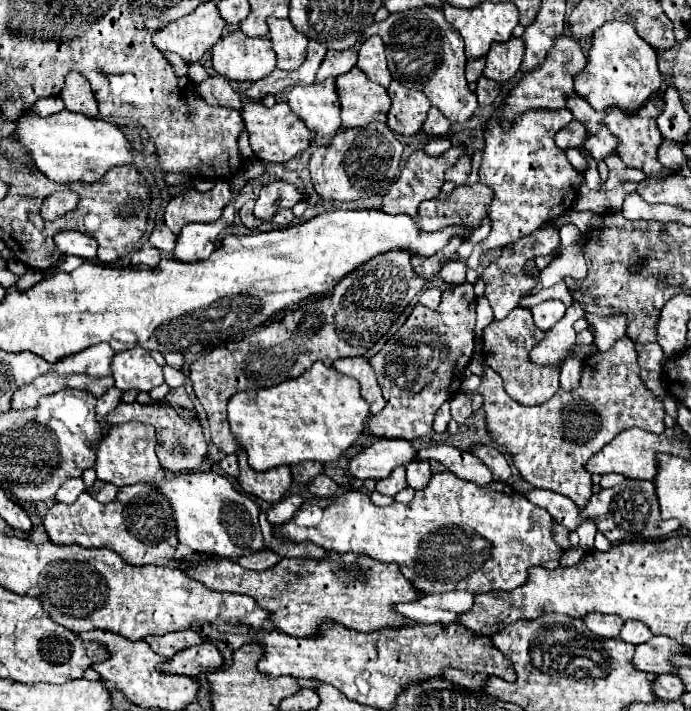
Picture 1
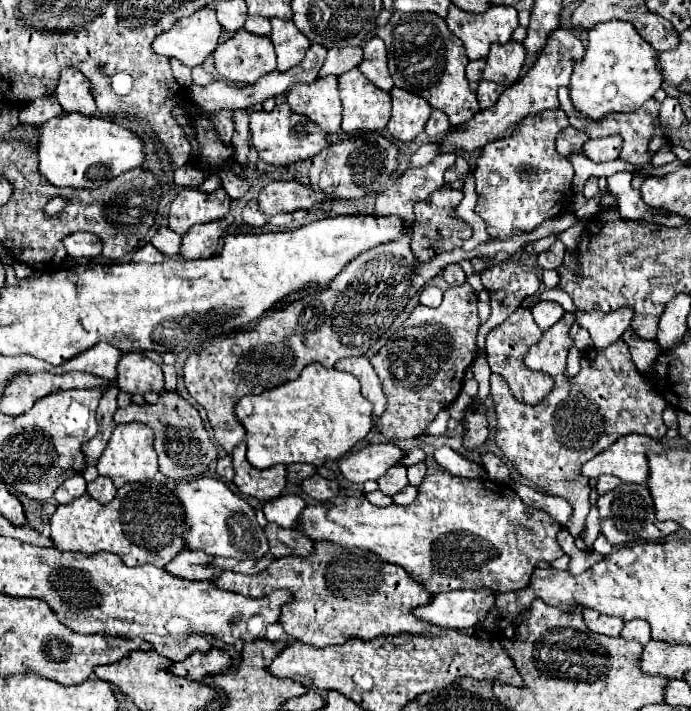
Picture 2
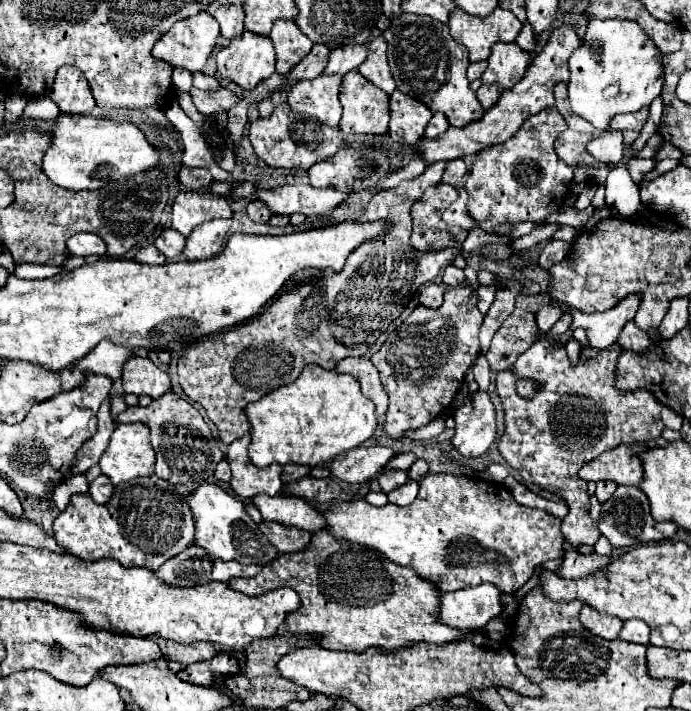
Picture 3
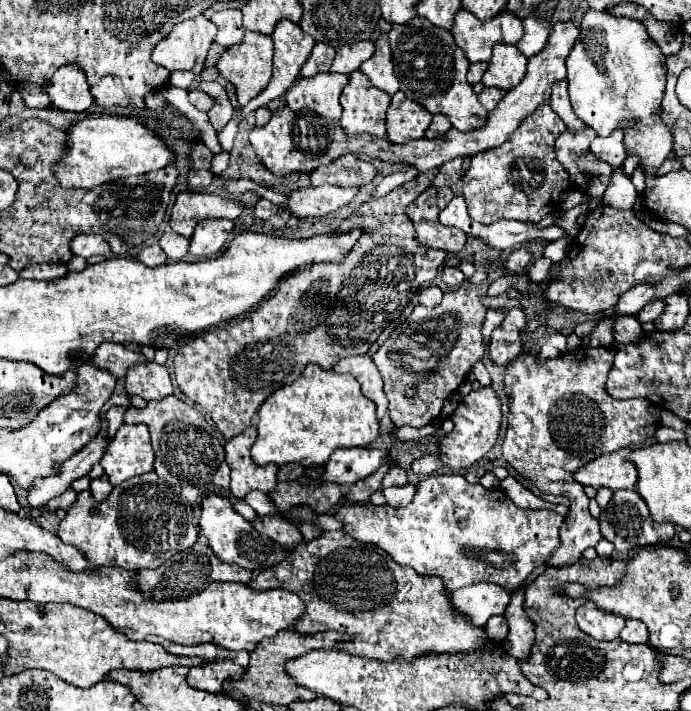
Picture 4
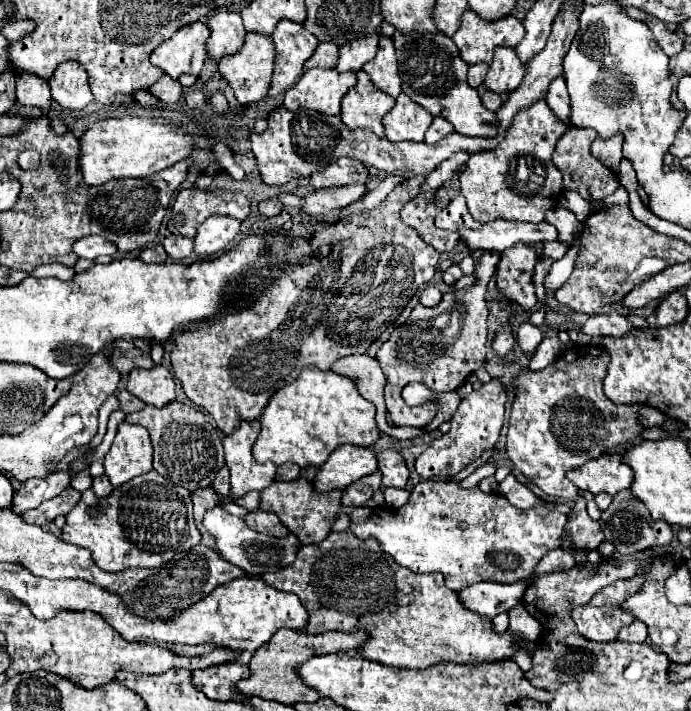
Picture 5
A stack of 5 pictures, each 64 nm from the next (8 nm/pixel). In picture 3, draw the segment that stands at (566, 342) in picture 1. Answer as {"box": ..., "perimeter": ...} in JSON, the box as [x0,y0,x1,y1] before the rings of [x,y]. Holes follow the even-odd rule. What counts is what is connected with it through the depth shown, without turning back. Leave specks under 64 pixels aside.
{"box":[496,314,666,546],"perimeter":[[[564,314],[544,338],[536,340],[518,358],[514,372],[542,384],[542,390],[534,398],[520,398],[512,390],[516,384],[514,372],[496,374],[496,394],[504,408],[504,434],[498,442],[498,450],[504,460],[520,472],[524,482],[536,484],[568,504],[570,512],[562,520],[564,538],[574,546],[594,546],[600,532],[588,516],[588,482],[578,476],[578,470],[622,442],[654,442],[662,436],[666,426],[660,418],[662,404],[652,398],[652,392],[646,388],[624,392],[616,386],[616,364],[624,352],[618,342],[606,350],[586,346],[582,348],[578,364],[570,364],[566,348],[554,342],[571,324],[572,316]]]}

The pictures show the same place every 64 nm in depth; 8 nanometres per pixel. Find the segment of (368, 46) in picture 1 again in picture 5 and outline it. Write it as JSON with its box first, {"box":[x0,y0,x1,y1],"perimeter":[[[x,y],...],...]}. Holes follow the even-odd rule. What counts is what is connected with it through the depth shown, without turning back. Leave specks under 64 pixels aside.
{"box":[362,36,402,98],"perimeter":[[[380,36],[376,58],[370,60],[368,64],[364,64],[362,70],[370,76],[370,80],[374,82],[374,86],[378,90],[390,94],[392,98],[396,98],[400,94],[402,88],[400,88],[400,76],[398,76],[394,44],[388,36]]]}

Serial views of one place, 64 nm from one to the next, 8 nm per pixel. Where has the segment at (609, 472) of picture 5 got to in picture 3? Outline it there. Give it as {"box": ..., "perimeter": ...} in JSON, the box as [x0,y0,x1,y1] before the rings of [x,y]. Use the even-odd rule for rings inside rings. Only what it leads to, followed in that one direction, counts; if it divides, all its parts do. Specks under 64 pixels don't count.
{"box":[580,442,648,486],"perimeter":[[[642,442],[634,444],[618,444],[616,448],[600,454],[596,460],[590,460],[580,468],[580,478],[586,482],[594,480],[614,480],[616,484],[638,486],[644,478],[644,466],[640,454],[646,452],[648,446]]]}

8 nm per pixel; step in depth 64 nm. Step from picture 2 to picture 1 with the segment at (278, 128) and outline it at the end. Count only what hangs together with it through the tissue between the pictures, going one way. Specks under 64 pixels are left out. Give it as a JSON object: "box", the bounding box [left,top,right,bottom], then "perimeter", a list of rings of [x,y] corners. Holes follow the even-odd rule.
{"box":[242,100,312,162],"perimeter":[[[254,100],[244,102],[242,116],[246,122],[246,130],[250,134],[250,146],[254,150],[254,156],[264,162],[288,162],[292,156],[306,150],[312,140],[312,134],[308,132],[304,122],[298,116],[294,116],[286,102],[276,102],[272,108]]]}

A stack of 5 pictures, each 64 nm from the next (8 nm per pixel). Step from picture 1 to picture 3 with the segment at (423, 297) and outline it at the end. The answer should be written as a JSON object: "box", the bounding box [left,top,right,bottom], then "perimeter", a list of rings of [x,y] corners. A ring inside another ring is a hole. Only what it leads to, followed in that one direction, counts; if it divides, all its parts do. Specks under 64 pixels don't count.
{"box":[420,284,444,308],"perimeter":[[[426,284],[422,290],[420,290],[420,304],[428,306],[428,308],[440,308],[442,304],[442,294],[444,294],[444,288],[436,286],[436,284]]]}

